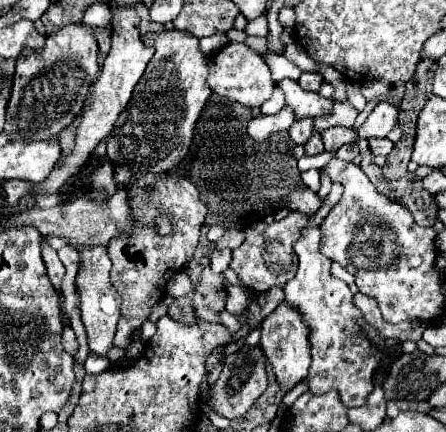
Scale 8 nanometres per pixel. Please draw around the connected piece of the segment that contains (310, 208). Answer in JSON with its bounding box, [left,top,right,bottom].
[288,189,320,215]

